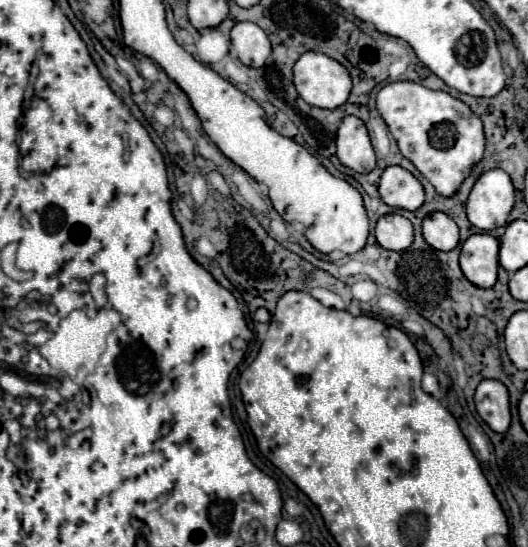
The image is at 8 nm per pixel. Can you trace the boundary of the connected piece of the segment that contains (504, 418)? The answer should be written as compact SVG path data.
M482 380L476 396L476 410L480 418L494 430L494 432L506 432L510 426L510 398L508 390L498 380Z

